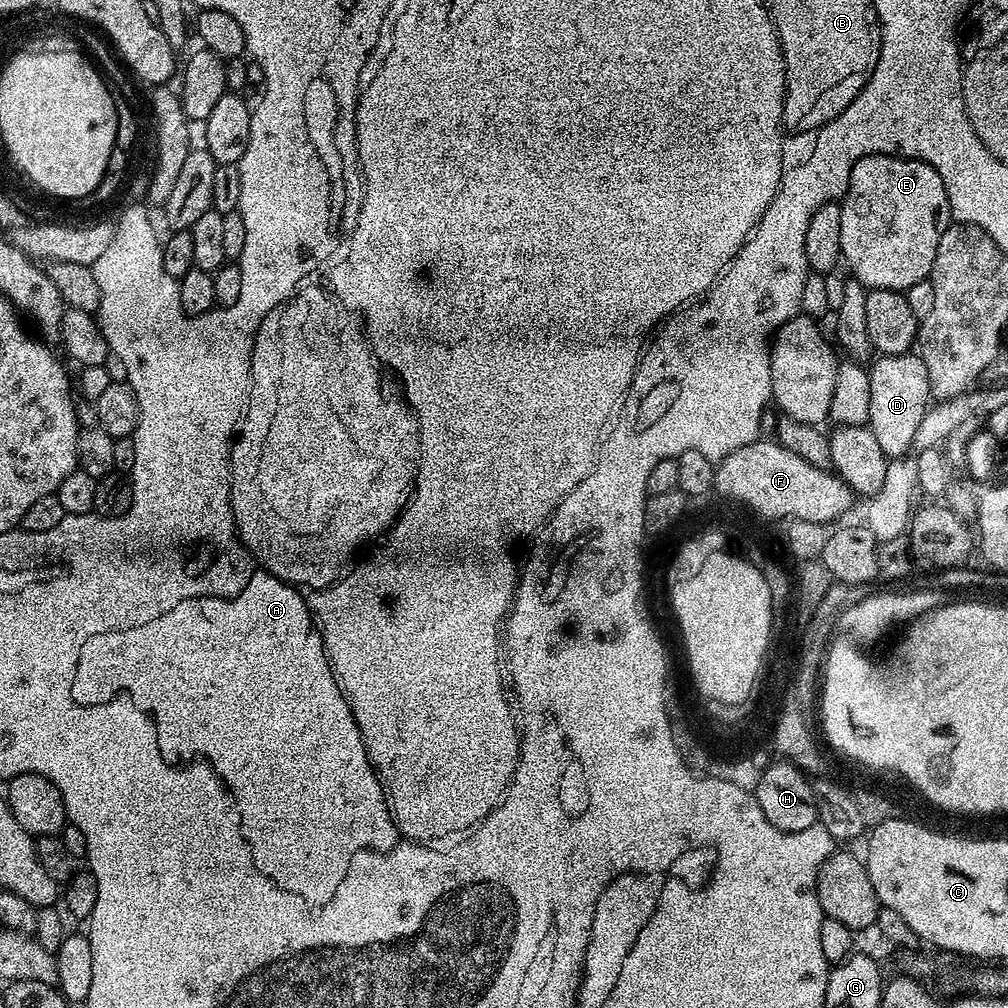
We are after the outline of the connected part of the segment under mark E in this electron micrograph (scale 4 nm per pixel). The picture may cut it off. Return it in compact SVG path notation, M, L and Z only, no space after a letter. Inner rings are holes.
M864 156L850 170L848 189L839 201L842 214L843 263L853 277L865 288L894 288L907 290L918 282L929 279L934 266L934 254L938 254L938 242L948 226L953 223L946 186L924 160L903 160L901 156Z

